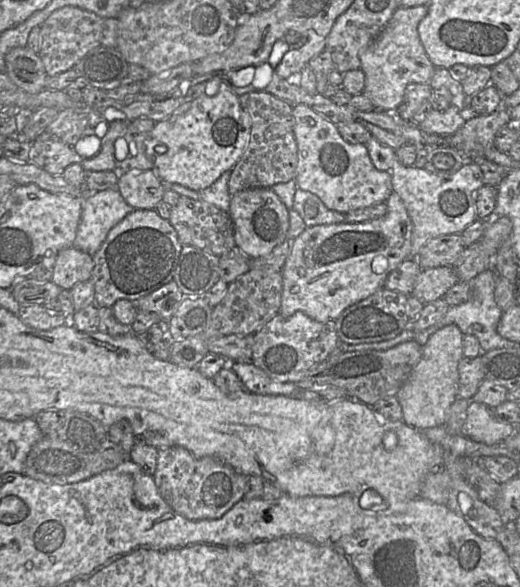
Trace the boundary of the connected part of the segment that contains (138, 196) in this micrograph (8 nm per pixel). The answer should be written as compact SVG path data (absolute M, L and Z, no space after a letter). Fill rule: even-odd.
M154 168L120 173L116 188L133 209L155 209L166 190Z

